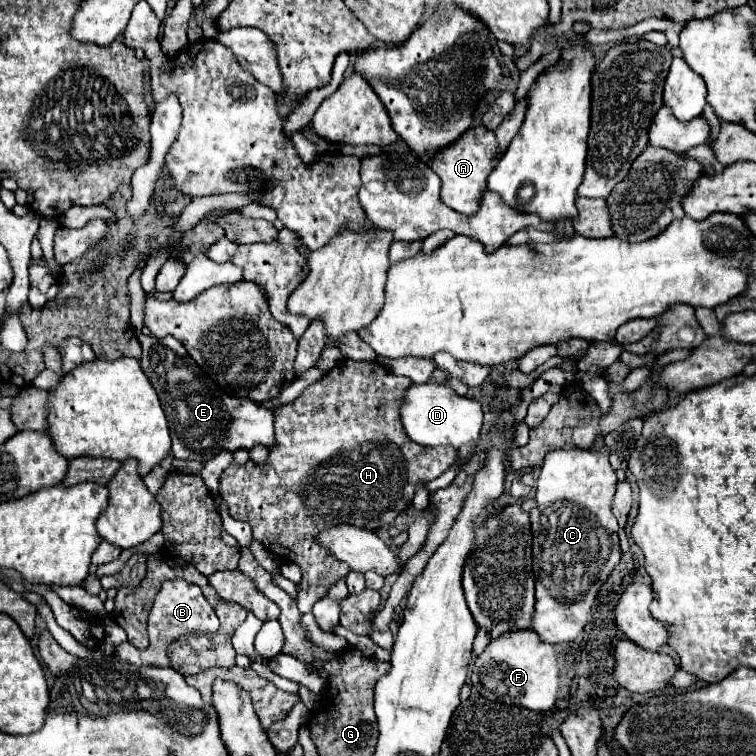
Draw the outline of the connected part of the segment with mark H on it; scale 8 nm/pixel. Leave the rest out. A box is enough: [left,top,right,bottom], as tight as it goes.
[220,359,458,613]

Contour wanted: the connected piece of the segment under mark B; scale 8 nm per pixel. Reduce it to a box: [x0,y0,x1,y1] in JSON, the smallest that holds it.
[115,579,220,667]

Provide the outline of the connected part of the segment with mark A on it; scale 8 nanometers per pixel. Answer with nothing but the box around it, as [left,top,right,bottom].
[430,125,500,215]

